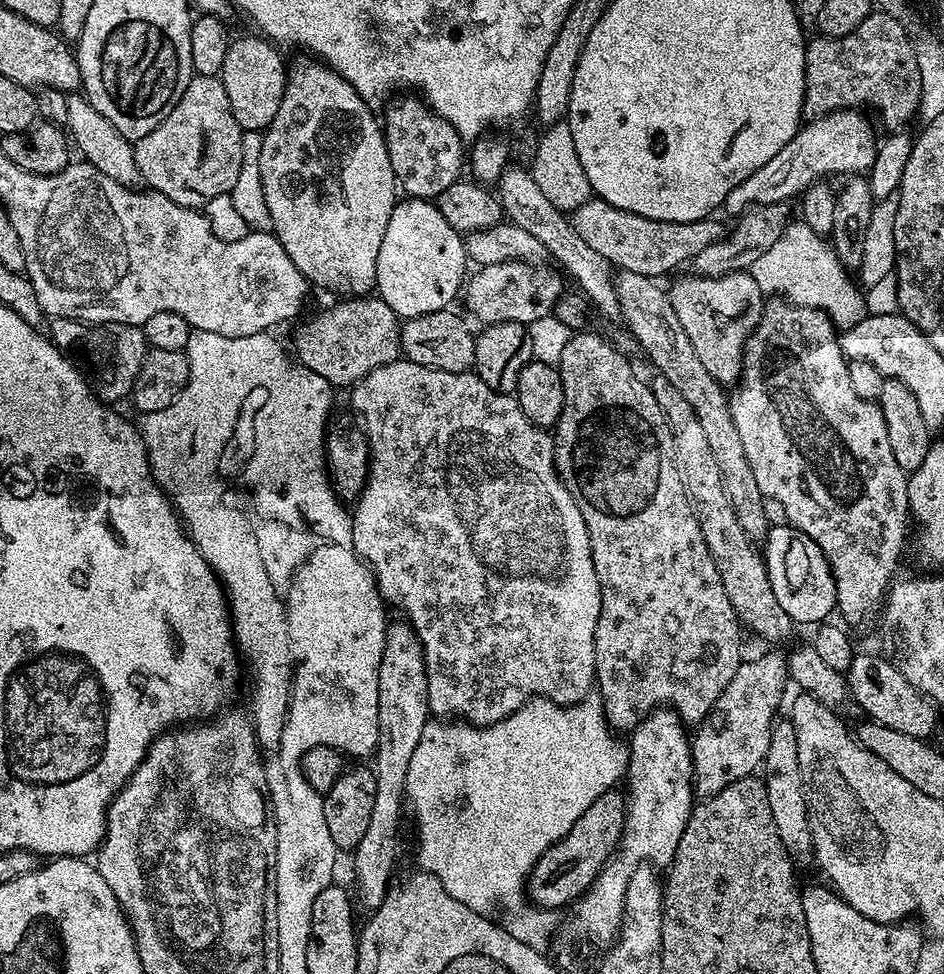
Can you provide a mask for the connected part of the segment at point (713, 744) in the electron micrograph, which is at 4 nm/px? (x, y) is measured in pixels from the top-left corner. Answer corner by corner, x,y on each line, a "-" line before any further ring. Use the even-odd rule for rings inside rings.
768,652
765,656
756,656
753,660
745,659
734,670
734,678
730,678
730,686
722,690
722,698
714,702
710,714
695,729
691,737
692,745
692,779
697,797
707,798
720,793
730,782
753,775
763,765
770,750
773,724
778,720
776,711
780,708
780,699
784,696
784,687
789,687
788,662
785,653

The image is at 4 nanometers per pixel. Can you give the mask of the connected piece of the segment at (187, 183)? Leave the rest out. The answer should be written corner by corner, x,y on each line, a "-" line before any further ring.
193,75
190,86
186,86
186,90
182,94
182,98
178,98
178,106
174,106
174,110
170,110
170,114
158,126
154,126
154,130
150,130
150,134
146,134
142,139
135,141
134,151
136,154
136,167
138,176
141,181
145,180
147,187
153,192
160,192
166,198
170,198
170,202
174,202
183,208
203,209
206,202
210,202
210,198
218,198
219,196
227,196
232,191
234,182
238,182
238,170
242,170
242,138
244,132
238,126
238,122
234,122
234,114
230,110
230,98
226,98
226,86
222,86
219,76
198,76

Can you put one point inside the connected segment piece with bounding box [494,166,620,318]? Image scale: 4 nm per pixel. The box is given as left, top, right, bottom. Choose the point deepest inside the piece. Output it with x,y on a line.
521,200

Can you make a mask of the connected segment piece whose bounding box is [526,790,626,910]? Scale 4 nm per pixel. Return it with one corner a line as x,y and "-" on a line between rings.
613,790
602,800
594,798
582,818
570,826
570,830
554,846
550,846
538,858
526,881
526,892
531,903
545,910
561,910
568,903
579,901
591,888
598,874
620,846
620,833
624,831
626,796
623,791

